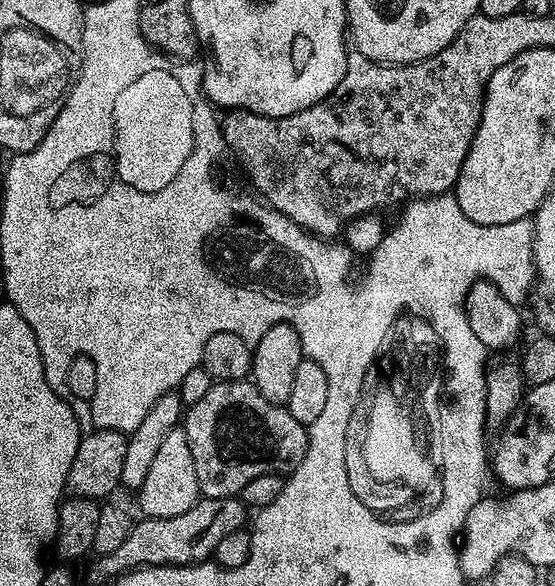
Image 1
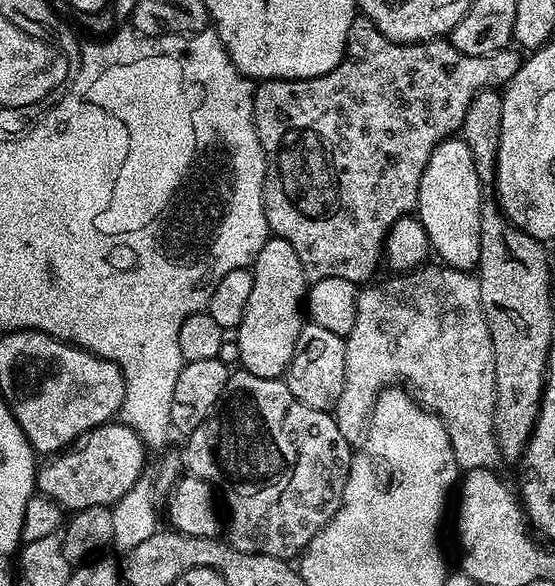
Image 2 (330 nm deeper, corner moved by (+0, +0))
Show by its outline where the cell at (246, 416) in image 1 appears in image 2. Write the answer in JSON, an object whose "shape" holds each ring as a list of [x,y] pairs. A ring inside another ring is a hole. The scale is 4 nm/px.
{"shape":[[[243,370],[233,371],[229,375],[220,400],[216,403],[216,409],[208,415],[206,422],[202,422],[202,426],[198,426],[198,430],[187,433],[186,440],[188,440],[188,445],[184,448],[184,460],[188,463],[187,471],[191,475],[207,480],[213,488],[222,493],[222,500],[226,505],[226,539],[228,543],[243,552],[266,554],[287,561],[299,557],[300,553],[307,548],[312,539],[339,510],[340,499],[344,493],[344,483],[348,481],[348,467],[352,465],[354,455],[353,445],[342,434],[342,430],[338,430],[338,422],[332,412],[314,410],[310,406],[298,402],[298,398],[294,398],[294,394],[290,394],[288,385],[283,379],[258,378],[258,374],[250,374]]]}

